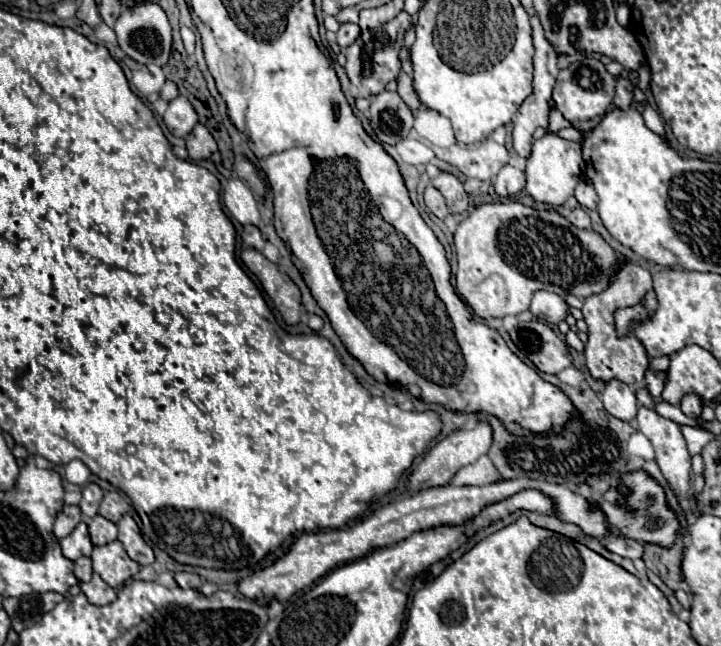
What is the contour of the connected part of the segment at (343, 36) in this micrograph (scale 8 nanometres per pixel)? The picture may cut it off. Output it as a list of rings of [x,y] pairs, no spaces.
[[[346,23],[346,25],[340,25],[340,29],[338,29],[336,35],[338,35],[338,45],[342,49],[346,49],[346,47],[350,47],[358,39],[360,27],[354,25],[354,23]]]

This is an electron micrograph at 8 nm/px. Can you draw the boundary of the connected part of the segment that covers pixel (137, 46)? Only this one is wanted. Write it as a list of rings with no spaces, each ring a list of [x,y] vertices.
[[[148,3],[148,5],[138,5],[134,9],[122,11],[114,25],[114,33],[118,37],[118,47],[134,61],[142,65],[166,65],[170,57],[170,43],[172,43],[172,27],[168,23],[166,13],[162,11],[160,5]]]

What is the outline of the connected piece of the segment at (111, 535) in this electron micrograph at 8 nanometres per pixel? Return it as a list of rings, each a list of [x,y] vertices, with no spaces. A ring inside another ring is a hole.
[[[102,515],[86,519],[86,523],[88,523],[88,533],[92,539],[92,545],[106,545],[106,543],[114,541],[118,535],[116,525],[112,521],[104,519]]]

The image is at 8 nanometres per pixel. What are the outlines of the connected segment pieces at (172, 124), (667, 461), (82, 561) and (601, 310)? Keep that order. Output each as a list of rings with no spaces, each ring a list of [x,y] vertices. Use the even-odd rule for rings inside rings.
[[[186,97],[172,99],[168,103],[168,109],[162,115],[162,119],[164,119],[168,131],[176,137],[186,137],[192,131],[192,127],[198,123],[198,115]]]
[[[642,405],[638,407],[636,423],[638,423],[638,429],[650,439],[650,443],[652,443],[652,447],[654,447],[654,453],[656,453],[656,463],[658,463],[658,467],[660,467],[664,479],[666,479],[666,481],[670,483],[670,487],[676,491],[682,509],[684,509],[684,511],[686,511],[688,507],[696,509],[696,501],[694,501],[694,499],[690,499],[690,501],[684,499],[686,491],[690,489],[690,453],[688,453],[686,441],[684,441],[684,437],[682,437],[682,433],[680,433],[680,425],[674,423],[674,421],[670,421],[670,419],[660,417],[656,411],[646,409],[646,407],[642,407]]]
[[[80,557],[74,561],[74,575],[78,581],[88,581],[92,577],[92,561],[90,557]]]
[[[626,263],[626,265],[622,265],[620,273],[612,279],[610,287],[604,293],[584,299],[582,313],[588,323],[588,343],[584,349],[584,357],[586,357],[586,367],[594,379],[602,379],[602,381],[620,379],[628,385],[642,383],[644,371],[648,367],[646,349],[638,339],[618,337],[614,313],[616,313],[616,309],[632,307],[632,305],[640,303],[648,291],[652,291],[652,277],[650,277],[648,269],[644,269],[638,263]]]

